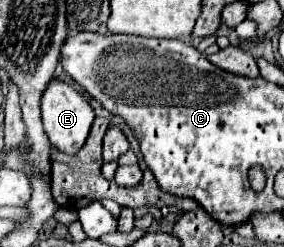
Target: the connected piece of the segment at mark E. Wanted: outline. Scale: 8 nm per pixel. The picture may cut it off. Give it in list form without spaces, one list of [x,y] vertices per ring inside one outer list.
[[[51,79],[51,83],[47,85],[47,91],[43,93],[43,99],[41,99],[41,115],[43,115],[45,133],[51,141],[51,145],[57,147],[59,151],[69,153],[69,155],[77,153],[83,147],[83,143],[89,135],[91,123],[95,119],[95,113],[89,105],[89,99],[59,79]]]

